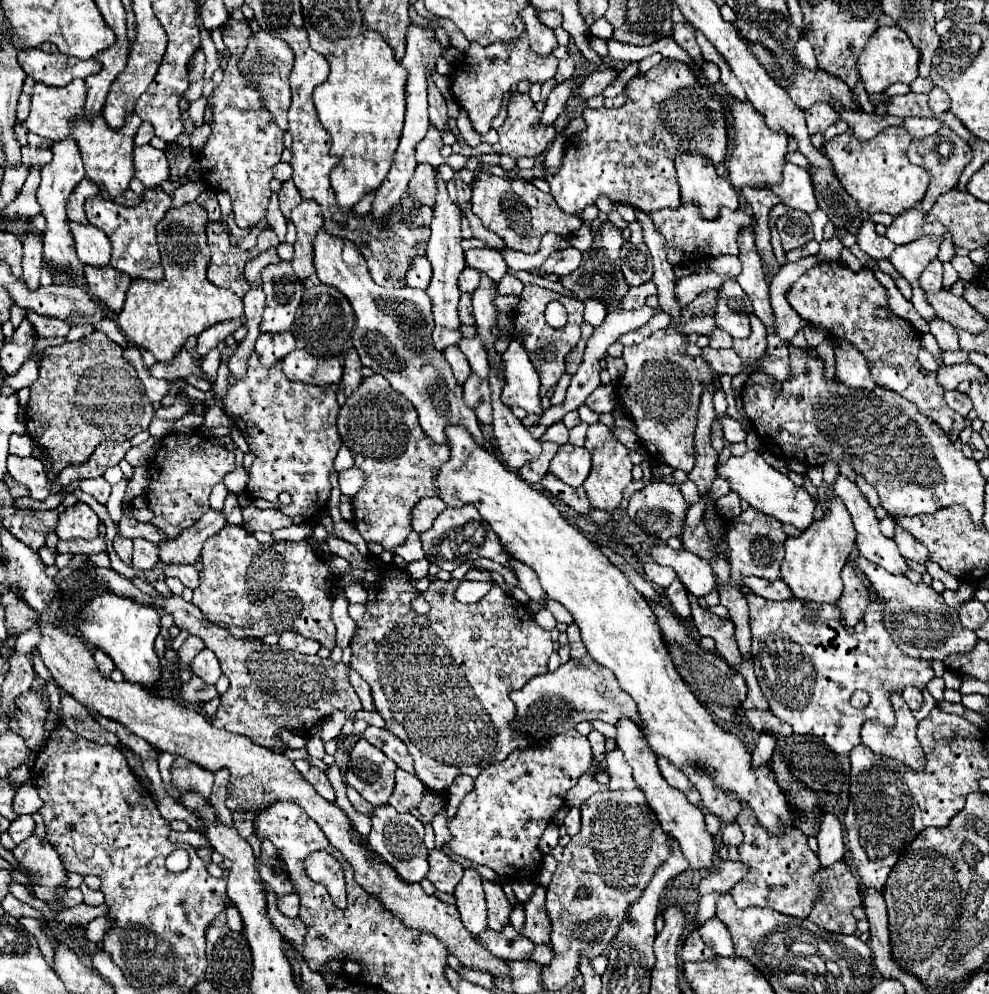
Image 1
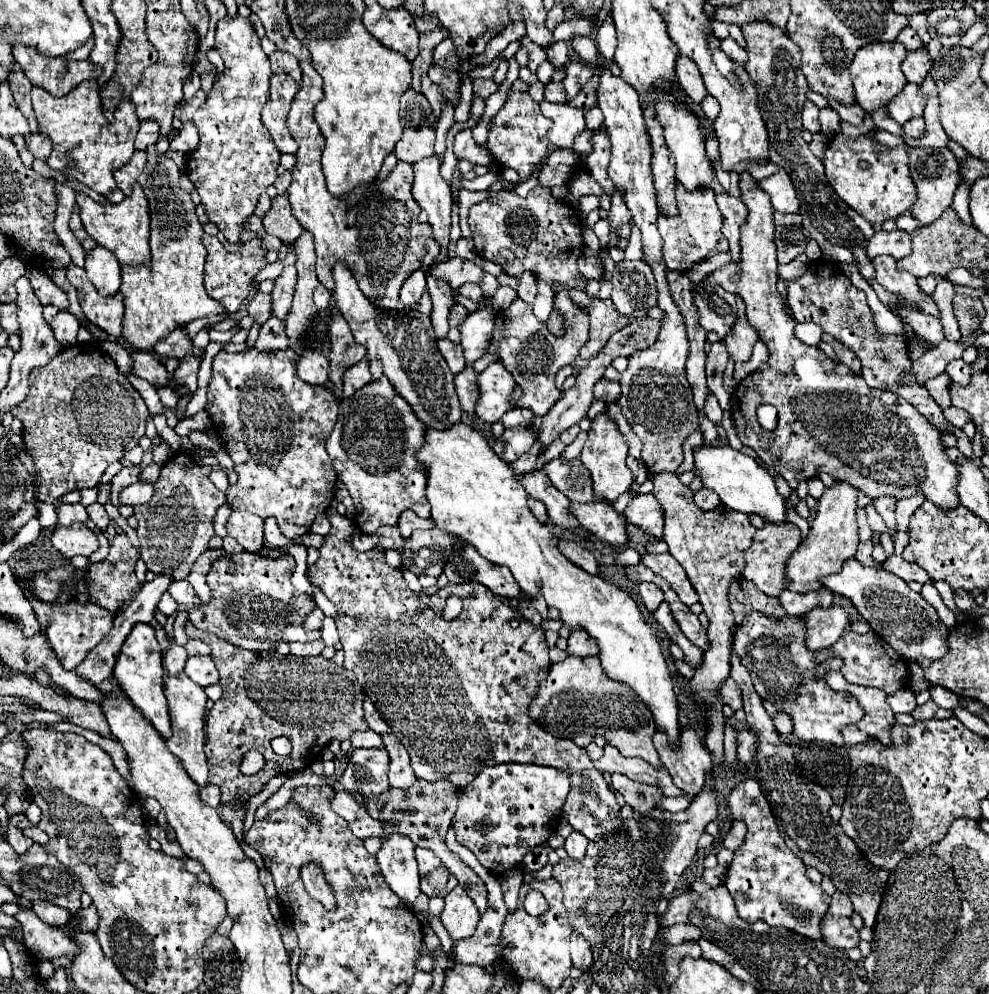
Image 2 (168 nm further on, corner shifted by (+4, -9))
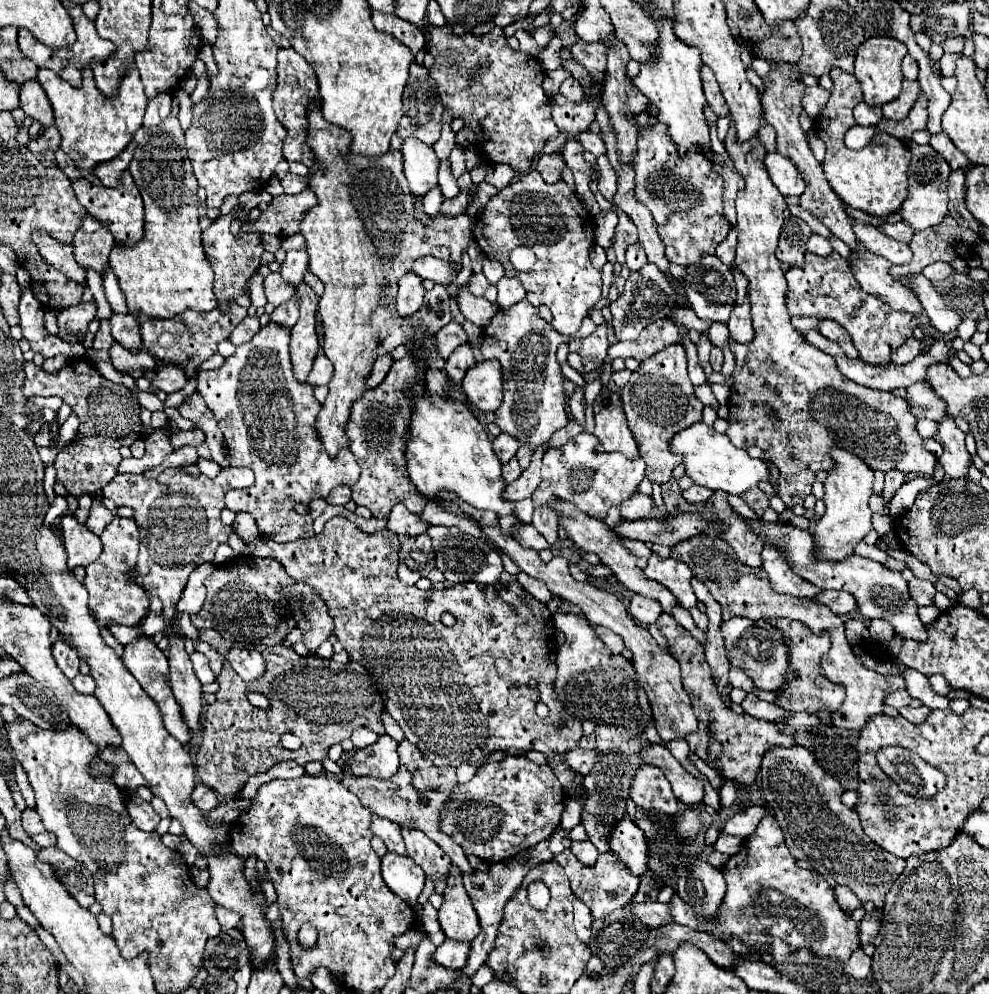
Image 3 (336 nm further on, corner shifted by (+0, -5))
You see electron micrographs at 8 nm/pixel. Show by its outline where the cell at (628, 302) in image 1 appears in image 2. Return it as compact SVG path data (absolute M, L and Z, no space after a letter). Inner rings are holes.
M593 300L593 306L589 308L589 318L591 318L591 332L589 340L585 342L581 350L581 358L591 360L599 350L605 346L605 342L623 326L629 324L629 320L621 314L617 314L615 306L611 300Z

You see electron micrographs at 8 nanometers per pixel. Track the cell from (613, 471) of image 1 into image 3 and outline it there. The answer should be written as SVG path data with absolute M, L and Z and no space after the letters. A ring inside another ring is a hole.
M603 388L593 404L595 410L595 436L599 438L597 452L621 452L627 458L639 458L639 446L625 422L621 398Z

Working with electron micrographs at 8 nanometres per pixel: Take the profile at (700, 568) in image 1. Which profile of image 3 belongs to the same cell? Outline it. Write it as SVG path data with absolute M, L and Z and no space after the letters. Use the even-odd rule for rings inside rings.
M651 554L647 568L645 568L645 576L667 586L677 596L677 602L683 608L689 610L697 604L697 596L695 596L693 586L691 586L693 574L691 574L691 568L685 562L675 560L671 556L659 558L657 554Z

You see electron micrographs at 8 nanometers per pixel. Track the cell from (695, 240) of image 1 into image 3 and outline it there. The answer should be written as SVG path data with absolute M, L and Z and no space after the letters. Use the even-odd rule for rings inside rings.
M639 114L639 148L637 148L637 158L635 158L635 196L651 210L659 236L665 244L665 256L673 264L699 264L703 254L715 254L715 248L719 242L725 240L729 234L731 226L727 226L727 220L723 218L723 206L721 206L721 192L723 192L723 180L719 174L711 168L711 160L703 158L699 150L691 154L691 158L679 158L675 144L671 138L667 138L667 132L655 118L645 118L645 114Z

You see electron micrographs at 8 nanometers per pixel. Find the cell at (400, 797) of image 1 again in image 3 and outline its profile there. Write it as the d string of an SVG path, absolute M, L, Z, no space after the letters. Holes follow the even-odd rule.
M403 740L403 742L399 744L399 756L401 756L401 764L409 764L411 760L421 758L419 750L417 750L411 742L407 742L407 740Z

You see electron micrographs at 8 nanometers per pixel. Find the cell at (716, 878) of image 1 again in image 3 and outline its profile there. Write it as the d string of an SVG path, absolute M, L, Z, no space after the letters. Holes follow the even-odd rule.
M647 902L647 904L639 904L639 906L631 908L631 910L649 928L657 928L657 926L663 926L663 924L673 922L671 904L669 902L667 904L663 904L663 902Z

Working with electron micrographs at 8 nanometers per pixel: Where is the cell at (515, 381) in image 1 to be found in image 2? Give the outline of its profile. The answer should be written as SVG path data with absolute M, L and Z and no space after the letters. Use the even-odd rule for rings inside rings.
M501 362L489 364L477 378L479 400L475 414L483 422L497 422L507 410L511 410L511 396L515 390L513 376L505 370Z

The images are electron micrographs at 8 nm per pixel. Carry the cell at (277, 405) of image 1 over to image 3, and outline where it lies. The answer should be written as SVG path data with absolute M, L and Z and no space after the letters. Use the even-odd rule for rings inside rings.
M267 324L263 326L247 344L239 346L237 352L225 358L221 368L199 372L197 390L207 402L209 410L215 414L215 420L225 436L229 446L231 466L249 468L255 472L255 484L245 490L229 490L225 494L225 504L233 512L249 512L259 524L259 532L275 542L293 542L313 536L313 518L309 514L309 502L315 498L327 498L327 494L339 486L353 486L359 480L359 464L353 458L349 448L341 448L335 458L323 450L323 442L315 432L315 418L321 410L321 402L313 394L313 386L307 382L297 382L293 376L293 364L289 354L291 334L287 328ZM301 502L307 510L299 514L295 504Z

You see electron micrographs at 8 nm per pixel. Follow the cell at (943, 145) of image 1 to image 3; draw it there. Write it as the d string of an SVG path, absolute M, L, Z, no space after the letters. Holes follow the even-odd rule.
M911 142L909 150L913 154L913 158L909 162L909 196L901 206L901 216L915 230L923 230L927 226L939 224L947 216L947 180L951 174L951 166L929 144L921 146L921 144Z

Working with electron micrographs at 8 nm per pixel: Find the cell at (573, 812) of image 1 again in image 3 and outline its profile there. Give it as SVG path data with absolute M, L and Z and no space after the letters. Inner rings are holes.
M573 840L571 842L571 852L583 862L583 864L595 864L599 852L595 850L595 846L591 844L591 840Z

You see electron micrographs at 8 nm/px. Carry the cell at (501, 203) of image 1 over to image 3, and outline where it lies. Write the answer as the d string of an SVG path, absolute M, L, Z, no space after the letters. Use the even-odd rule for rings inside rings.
M537 170L511 182L489 198L483 214L473 228L479 248L497 262L503 264L505 274L517 278L525 290L539 296L541 304L549 306L553 320L551 326L563 336L575 336L583 318L601 298L601 272L591 266L589 252L593 240L593 218L577 198L577 194L561 180L557 184L545 184ZM517 246L529 246L537 262L529 272L515 272L509 264L509 254Z

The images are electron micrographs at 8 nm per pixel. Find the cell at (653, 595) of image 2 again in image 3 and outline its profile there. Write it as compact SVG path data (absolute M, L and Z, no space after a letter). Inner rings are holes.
M635 594L631 600L631 606L629 606L629 612L641 624L655 624L655 620L661 614L661 606L653 598L647 598L643 594Z

